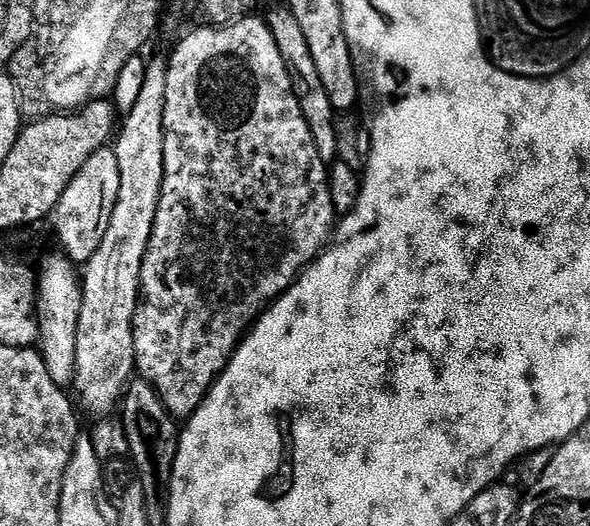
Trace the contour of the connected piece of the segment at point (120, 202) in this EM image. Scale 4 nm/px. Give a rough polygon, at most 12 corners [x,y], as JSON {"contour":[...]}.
{"contour":[[166,66],[113,145],[109,233],[81,271],[75,379],[109,406],[131,329],[163,184]]}

